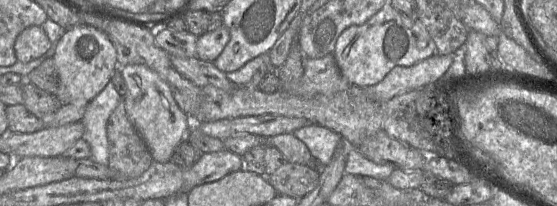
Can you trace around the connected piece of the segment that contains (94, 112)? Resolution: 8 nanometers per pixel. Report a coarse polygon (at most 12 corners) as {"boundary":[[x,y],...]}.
{"boundary":[[109,81],[87,104],[82,138],[109,165],[107,122],[122,98]]}

